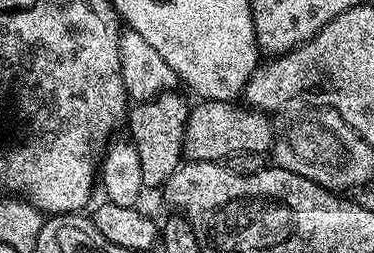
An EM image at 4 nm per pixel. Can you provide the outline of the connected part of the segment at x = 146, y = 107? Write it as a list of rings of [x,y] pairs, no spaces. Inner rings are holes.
[[[176,92],[158,94],[148,102],[140,102],[130,107],[125,118],[125,126],[131,129],[130,141],[137,148],[137,157],[141,160],[141,180],[144,187],[166,187],[169,176],[178,170],[184,161],[183,137],[187,127],[187,117],[191,115],[191,106]]]

